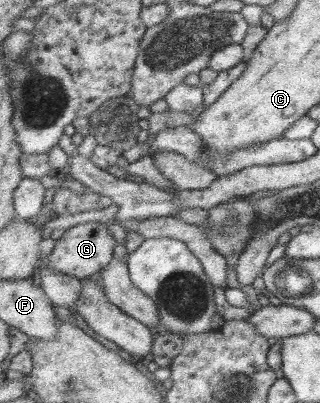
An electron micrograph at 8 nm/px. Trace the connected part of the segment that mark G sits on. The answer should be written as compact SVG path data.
M90 222L80 224L67 230L62 238L56 240L55 249L52 254L45 260L45 267L49 271L61 272L78 280L92 279L98 277L114 259L114 246L116 240L110 233L108 223Z

